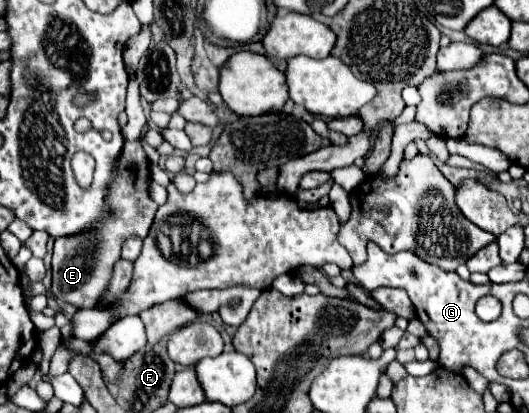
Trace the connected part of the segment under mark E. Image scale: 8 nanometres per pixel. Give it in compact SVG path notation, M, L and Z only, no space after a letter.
M138 140L126 142L118 166L118 178L112 184L112 194L108 196L108 202L112 202L112 210L116 210L116 214L112 214L112 222L108 222L108 226L100 226L96 234L80 234L80 238L56 238L54 242L50 294L56 300L62 300L76 308L94 308L94 304L100 300L100 294L104 294L104 290L108 288L112 266L116 258L120 258L120 246L124 238L132 234L140 238L148 236L154 214L158 210L158 204L154 204L148 196L148 182L148 158L142 150L142 144Z

